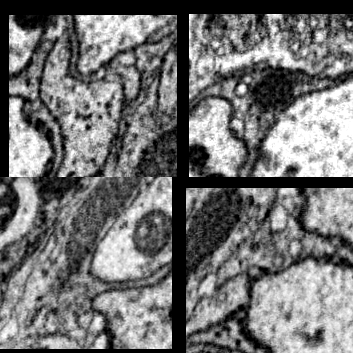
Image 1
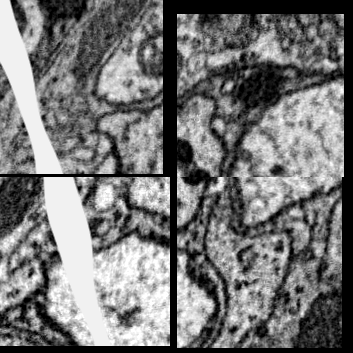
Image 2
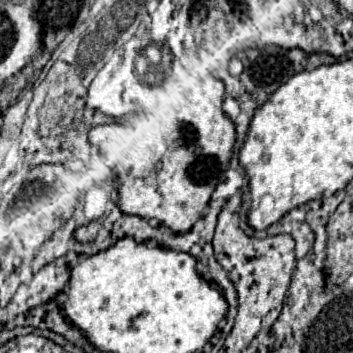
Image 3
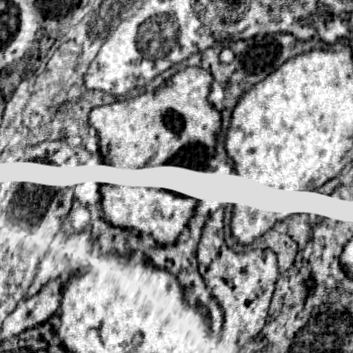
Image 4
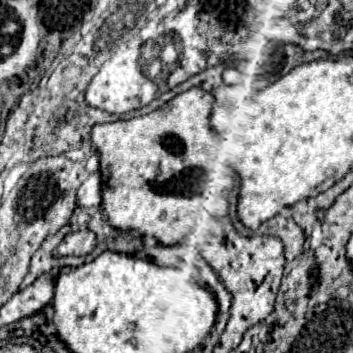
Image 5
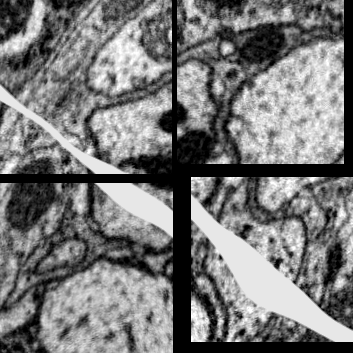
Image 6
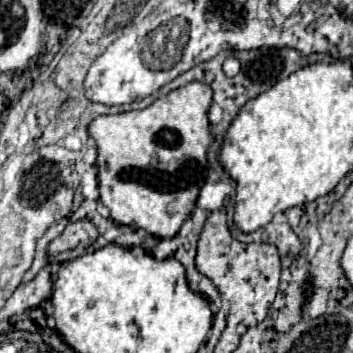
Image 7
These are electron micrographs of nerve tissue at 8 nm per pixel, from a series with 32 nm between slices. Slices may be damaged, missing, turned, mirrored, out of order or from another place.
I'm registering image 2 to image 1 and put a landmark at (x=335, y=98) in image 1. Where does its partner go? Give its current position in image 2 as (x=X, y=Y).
(x=321, y=97)

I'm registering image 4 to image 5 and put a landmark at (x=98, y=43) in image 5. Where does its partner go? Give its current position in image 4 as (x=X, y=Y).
(x=96, y=25)

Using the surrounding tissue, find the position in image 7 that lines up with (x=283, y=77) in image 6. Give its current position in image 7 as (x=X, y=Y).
(x=284, y=101)

